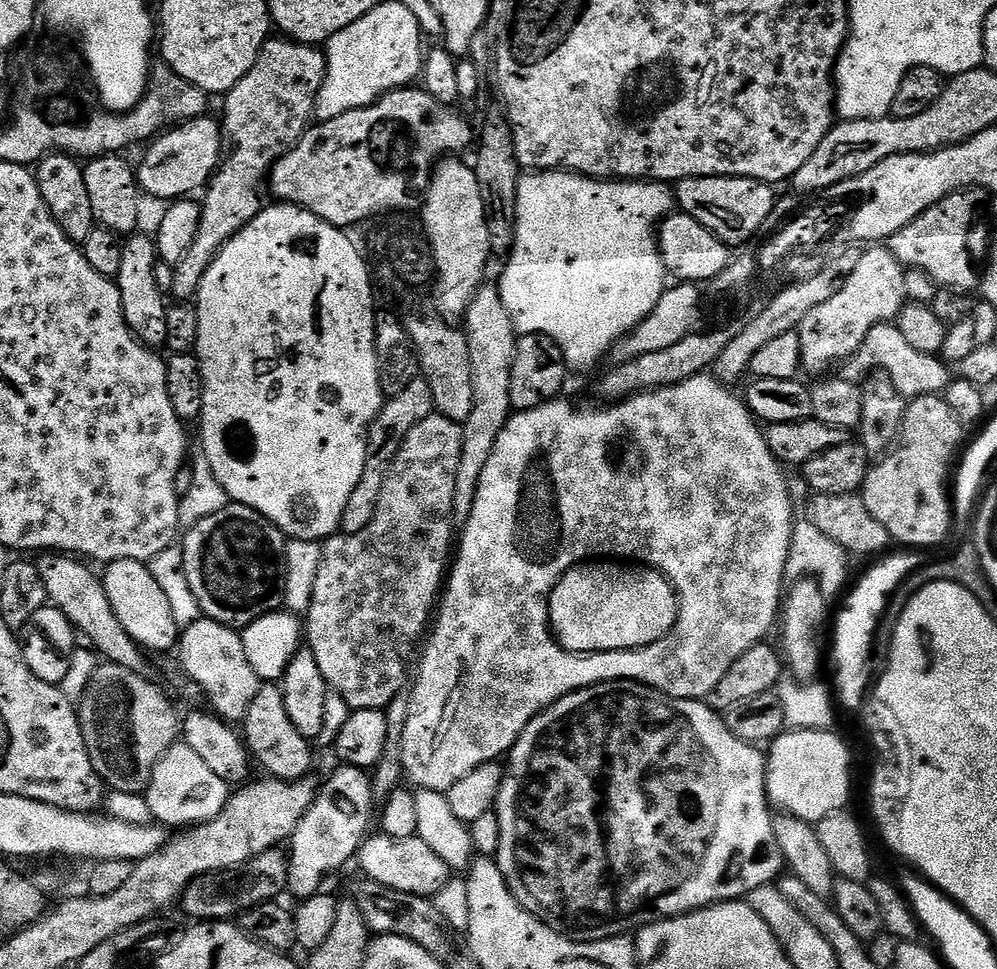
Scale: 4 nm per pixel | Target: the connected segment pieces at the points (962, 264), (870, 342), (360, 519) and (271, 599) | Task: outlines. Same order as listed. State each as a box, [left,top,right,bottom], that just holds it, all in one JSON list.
[[886,190,981,293],[838,323,950,398],[340,378,435,534],[182,502,287,626]]

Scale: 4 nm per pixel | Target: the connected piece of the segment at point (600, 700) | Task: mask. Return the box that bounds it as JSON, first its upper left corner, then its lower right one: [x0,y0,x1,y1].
[494,680,786,940]

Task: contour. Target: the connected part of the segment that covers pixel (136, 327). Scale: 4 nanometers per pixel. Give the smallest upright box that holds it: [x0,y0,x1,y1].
[114,234,170,346]

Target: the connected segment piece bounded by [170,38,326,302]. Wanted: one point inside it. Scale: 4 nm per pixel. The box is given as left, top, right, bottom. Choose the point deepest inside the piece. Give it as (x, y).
(267, 112)

